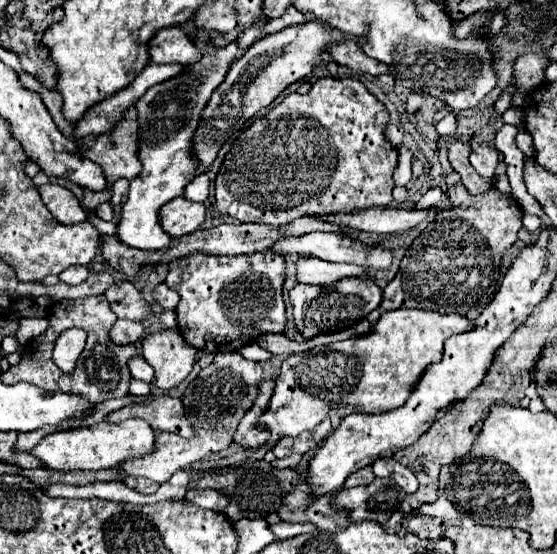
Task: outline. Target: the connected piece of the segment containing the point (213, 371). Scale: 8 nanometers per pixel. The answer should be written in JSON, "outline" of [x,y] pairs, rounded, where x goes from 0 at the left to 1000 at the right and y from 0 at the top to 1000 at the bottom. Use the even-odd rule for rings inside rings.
{"outline":[[[391,635],[377,661],[363,664],[359,675],[338,693],[334,708],[327,711],[327,726],[334,736],[334,751],[345,765],[348,787],[330,794],[309,780],[284,780],[280,783],[280,816],[259,827],[226,830],[212,845],[230,852],[233,859],[259,859],[284,874],[298,870],[309,856],[327,848],[330,841],[373,823],[406,812],[420,794],[417,783],[424,780],[427,762],[434,751],[452,736],[467,686],[474,682],[474,668],[463,653],[442,650],[431,635]]]}

